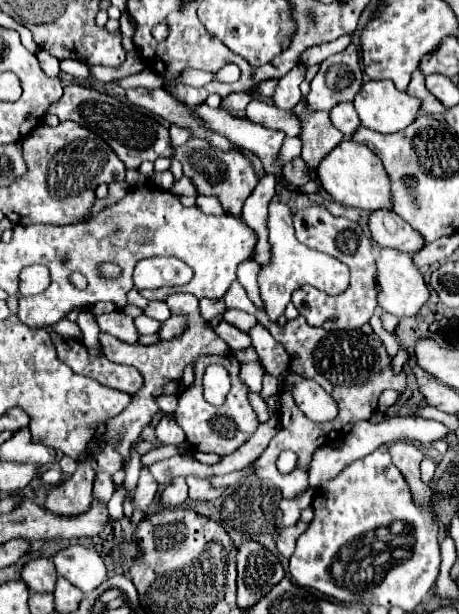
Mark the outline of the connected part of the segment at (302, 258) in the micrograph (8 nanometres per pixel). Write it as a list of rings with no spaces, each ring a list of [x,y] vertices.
[[[282,202],[270,204],[268,230],[270,230],[270,244],[272,244],[272,262],[270,262],[270,266],[260,270],[258,284],[260,284],[260,296],[266,306],[266,314],[272,322],[276,322],[284,314],[292,292],[296,288],[302,288],[304,284],[310,284],[326,294],[340,294],[340,292],[344,292],[344,288],[348,288],[350,272],[348,272],[346,264],[342,264],[340,260],[336,260],[328,254],[306,248],[304,244],[300,244],[296,240],[294,228],[292,228],[292,214],[286,204],[282,204]]]

